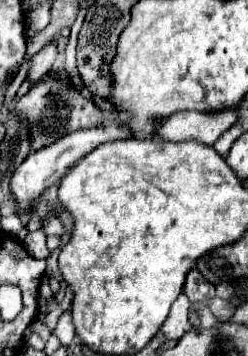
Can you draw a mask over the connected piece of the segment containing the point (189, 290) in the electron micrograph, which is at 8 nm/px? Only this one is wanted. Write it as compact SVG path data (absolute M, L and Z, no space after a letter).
M189 270L187 274L187 280L185 280L185 286L183 286L183 294L187 294L187 298L191 302L199 302L201 298L209 296L211 294L211 286L207 282L203 282L199 270Z

